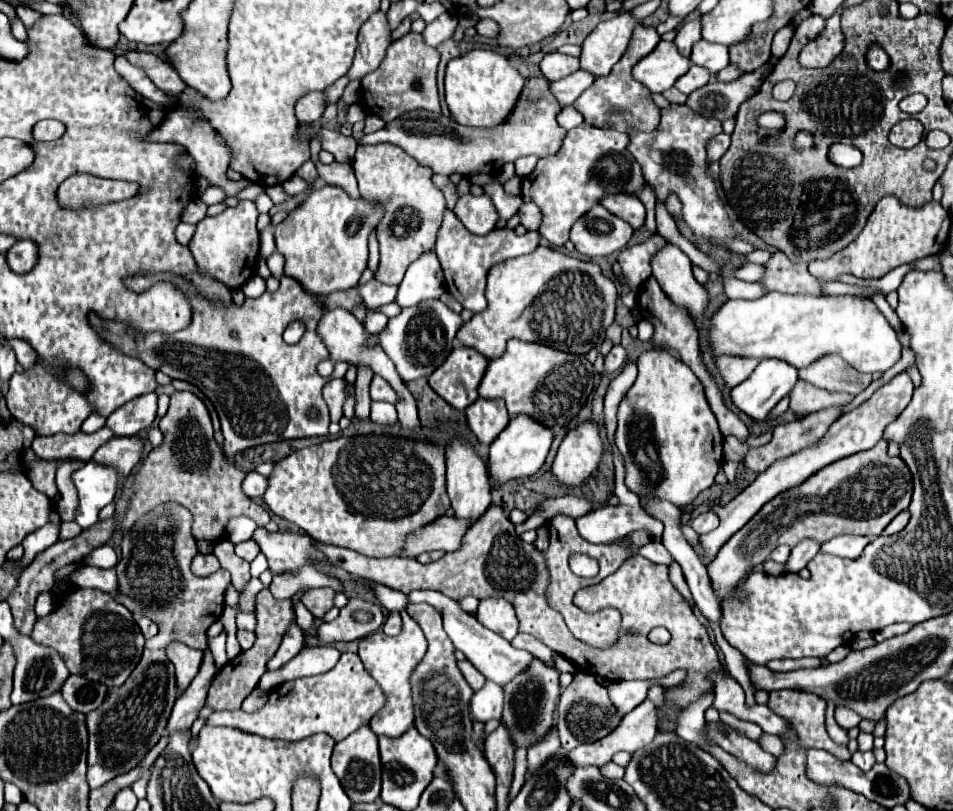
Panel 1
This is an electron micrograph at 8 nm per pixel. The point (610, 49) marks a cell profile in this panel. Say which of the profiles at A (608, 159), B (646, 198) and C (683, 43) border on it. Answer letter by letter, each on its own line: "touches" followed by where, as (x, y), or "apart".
A: apart
B: apart
C: apart

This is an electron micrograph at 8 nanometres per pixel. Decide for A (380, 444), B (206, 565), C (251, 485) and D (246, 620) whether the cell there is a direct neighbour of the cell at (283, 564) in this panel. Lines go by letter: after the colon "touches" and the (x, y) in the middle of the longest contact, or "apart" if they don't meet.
A: touches (305, 533)
B: apart
C: apart
D: apart

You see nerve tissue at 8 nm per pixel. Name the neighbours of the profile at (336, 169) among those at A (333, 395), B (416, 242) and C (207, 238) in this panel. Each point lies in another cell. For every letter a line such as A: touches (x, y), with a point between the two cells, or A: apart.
A: apart
B: touches (355, 179)
C: apart

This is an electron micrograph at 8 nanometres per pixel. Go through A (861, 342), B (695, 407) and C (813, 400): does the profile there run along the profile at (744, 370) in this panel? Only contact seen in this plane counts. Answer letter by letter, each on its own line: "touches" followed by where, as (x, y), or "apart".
A: touches (739, 356)
B: apart
C: apart

